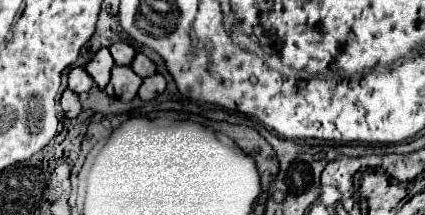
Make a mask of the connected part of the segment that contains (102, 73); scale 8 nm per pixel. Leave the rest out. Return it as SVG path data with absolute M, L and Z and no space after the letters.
M100 49L96 55L94 55L94 59L90 61L90 63L86 63L86 71L88 71L88 75L96 81L96 85L100 87L100 89L104 89L106 87L106 83L110 81L110 71L112 71L112 67L114 67L114 61L110 59L110 51L108 49Z

